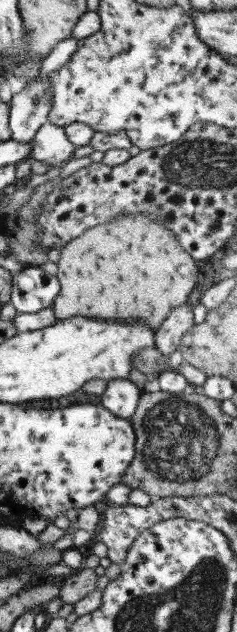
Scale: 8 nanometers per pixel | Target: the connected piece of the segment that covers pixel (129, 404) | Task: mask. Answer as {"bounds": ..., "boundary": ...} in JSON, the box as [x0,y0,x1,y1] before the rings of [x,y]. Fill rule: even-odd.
{"bounds":[100,378,141,420],"boundary":[[[127,378],[106,380],[106,388],[100,395],[101,405],[109,413],[128,420],[136,408],[141,391]]]}

